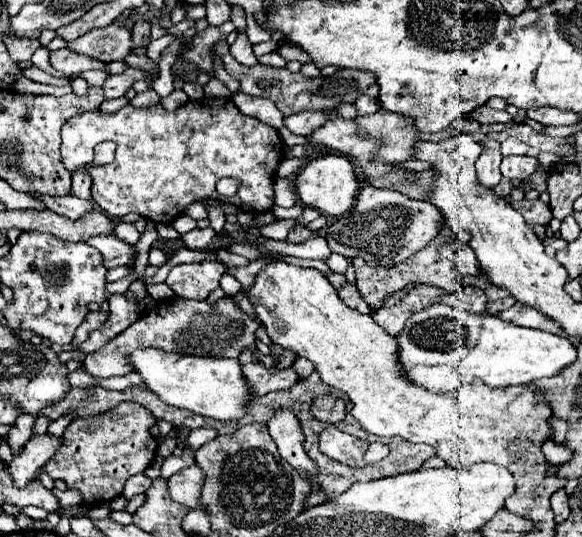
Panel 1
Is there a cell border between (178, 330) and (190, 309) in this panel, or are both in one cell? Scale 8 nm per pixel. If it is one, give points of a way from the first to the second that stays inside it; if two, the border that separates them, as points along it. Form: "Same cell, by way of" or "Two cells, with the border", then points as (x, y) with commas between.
Same cell, by way of (183, 320)

